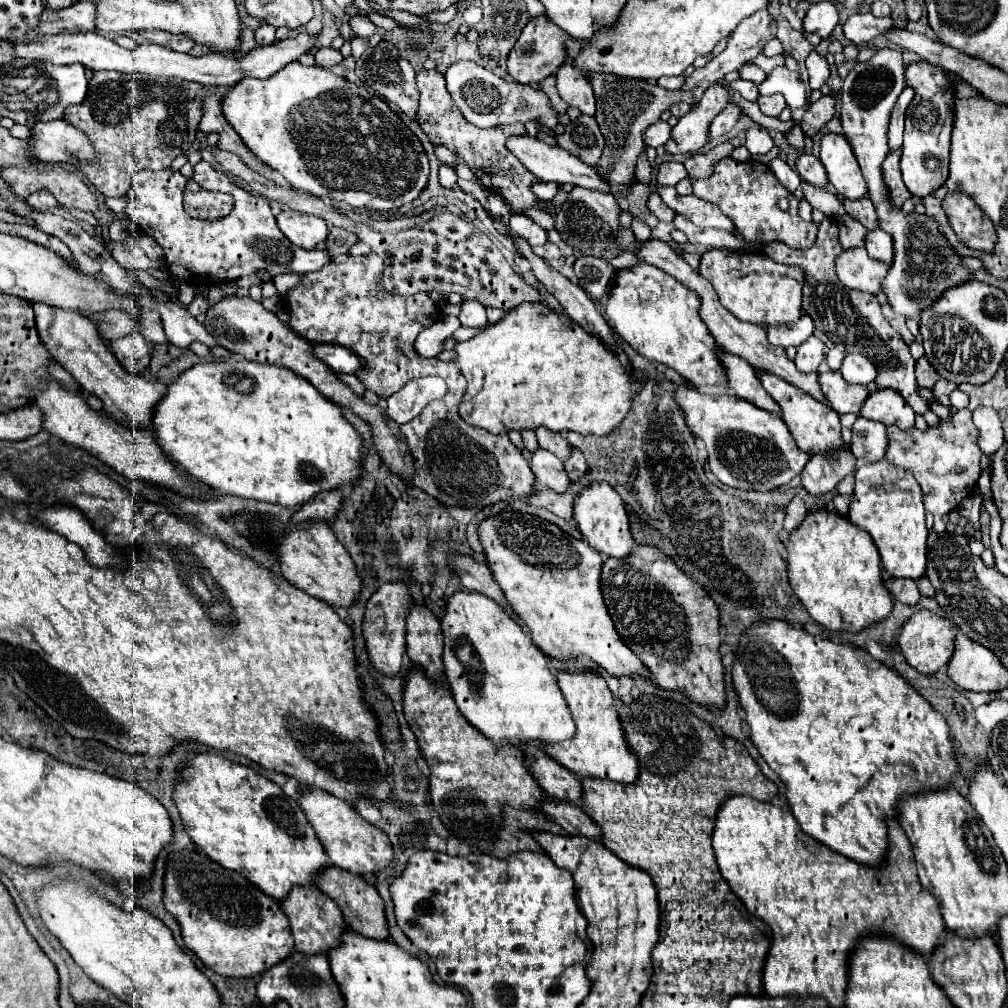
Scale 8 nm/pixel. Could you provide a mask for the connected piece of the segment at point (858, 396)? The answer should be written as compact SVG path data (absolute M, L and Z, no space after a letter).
M824 372L820 374L818 382L822 392L826 394L826 400L838 414L858 414L866 402L866 396L870 394L866 386L848 384L846 380L842 380L840 372Z

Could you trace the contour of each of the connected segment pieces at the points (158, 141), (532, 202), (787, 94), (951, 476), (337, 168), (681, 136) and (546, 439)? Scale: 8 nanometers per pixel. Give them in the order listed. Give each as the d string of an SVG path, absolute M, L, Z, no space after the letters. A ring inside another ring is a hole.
M94 72L88 96L84 104L66 108L66 122L80 128L94 144L100 154L100 164L78 166L82 174L94 184L104 196L122 196L130 188L132 178L140 170L162 170L170 162L184 154L196 140L196 128L202 120L204 98L210 94L210 88L200 82L178 82L178 78L154 78L154 76L124 76L120 72Z
M422 68L418 72L418 90L420 90L420 106L418 106L418 116L420 116L420 126L430 138L432 144L442 144L448 150L452 150L456 156L460 156L468 168L474 172L474 176L486 186L492 188L492 192L500 194L514 212L522 212L526 208L538 208L544 214L556 216L558 206L546 204L532 192L532 184L538 182L538 178L508 150L506 142L512 136L526 136L526 128L522 124L510 124L506 128L496 128L496 130L482 130L476 128L474 124L466 122L458 106L454 104L452 96L446 92L446 82L444 74L440 74L436 69Z
M786 66L776 68L762 82L762 94L774 94L774 92L782 92L792 110L804 108L808 104L806 84L802 82L798 72L790 72Z
M962 408L952 414L948 424L940 424L938 428L928 428L926 432L910 430L902 432L900 428L888 428L888 452L886 460L904 470L910 470L924 492L924 506L934 516L934 530L940 534L946 528L942 520L946 514L956 510L964 498L974 492L974 486L980 476L980 456L982 450L978 446L978 428L972 422L972 412Z
M290 62L270 78L242 78L220 100L220 106L224 118L242 138L246 148L266 166L278 170L296 190L310 192L318 198L328 196L354 208L392 210L416 200L428 182L428 158L416 134L410 132L382 98L326 68Z
M710 86L700 102L684 114L672 128L672 138L666 142L668 154L696 154L710 140L710 122L728 104L728 90L724 86Z
M538 426L538 428L534 430L534 434L536 434L536 438L538 438L538 444L540 444L542 448L546 448L548 452L556 454L560 460L566 460L566 456L570 456L570 448L572 448L572 446L570 446L558 432L552 432L552 430L548 430L548 428Z

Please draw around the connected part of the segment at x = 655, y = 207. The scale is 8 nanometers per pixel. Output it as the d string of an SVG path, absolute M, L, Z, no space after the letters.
M652 192L652 194L650 194L650 198L648 198L648 208L650 208L650 212L652 212L660 222L672 222L672 218L674 218L674 210L668 208L668 206L662 202L662 198L660 198L658 192Z

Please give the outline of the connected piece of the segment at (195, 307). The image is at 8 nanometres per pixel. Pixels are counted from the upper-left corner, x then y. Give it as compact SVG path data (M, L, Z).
M195 295L193 301L188 305L188 311L192 316L205 313L208 308L208 299L201 295Z

